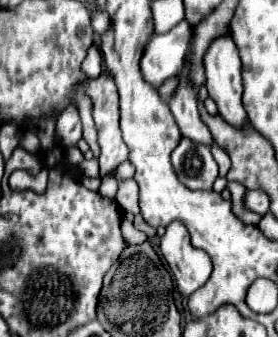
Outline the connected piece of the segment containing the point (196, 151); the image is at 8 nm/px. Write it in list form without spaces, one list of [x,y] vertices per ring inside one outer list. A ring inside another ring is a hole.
[[[181,138],[179,146],[171,154],[171,162],[177,178],[189,190],[211,190],[217,178],[217,162],[209,148],[195,144],[189,138]]]

